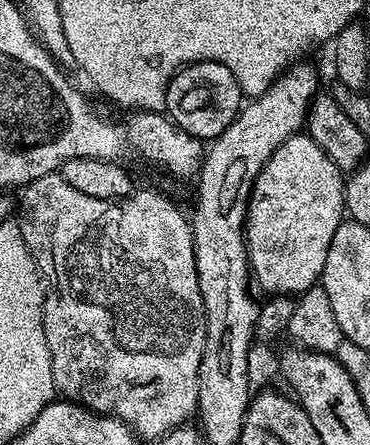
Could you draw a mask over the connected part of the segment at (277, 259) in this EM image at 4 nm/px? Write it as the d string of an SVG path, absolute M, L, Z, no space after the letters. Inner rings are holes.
M304 132L295 134L293 138L285 140L276 149L274 156L270 156L270 160L266 160L262 172L258 172L258 176L252 181L252 193L248 196L248 214L244 218L244 241L248 244L248 269L255 285L257 282L265 290L265 295L287 294L289 296L299 296L321 281L323 266L326 264L327 249L330 248L330 242L340 222L346 218L346 211L344 209L345 181L345 175L334 164L334 160L330 160L330 156L326 156L326 152L322 152L322 148L318 148L318 144L314 144L314 140Z

